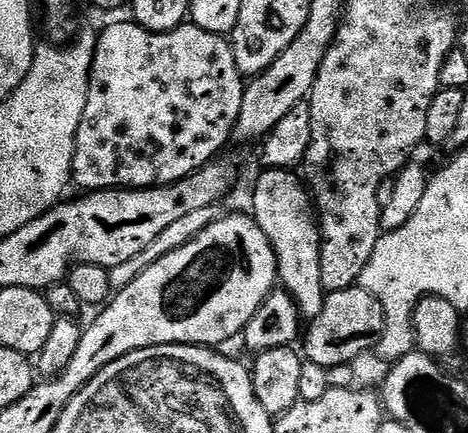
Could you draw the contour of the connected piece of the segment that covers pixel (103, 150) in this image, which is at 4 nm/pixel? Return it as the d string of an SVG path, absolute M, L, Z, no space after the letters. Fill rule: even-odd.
M135 20L116 21L108 25L96 38L96 57L92 61L92 82L88 88L86 111L82 115L82 123L78 123L76 150L72 164L72 181L80 184L84 191L98 189L154 189L158 185L169 185L175 181L186 179L192 173L217 156L216 153L224 144L232 141L232 128L236 126L238 115L242 111L242 99L246 78L236 65L236 56L231 44L221 34L202 31L191 23L179 25L169 33L151 33L137 25Z

